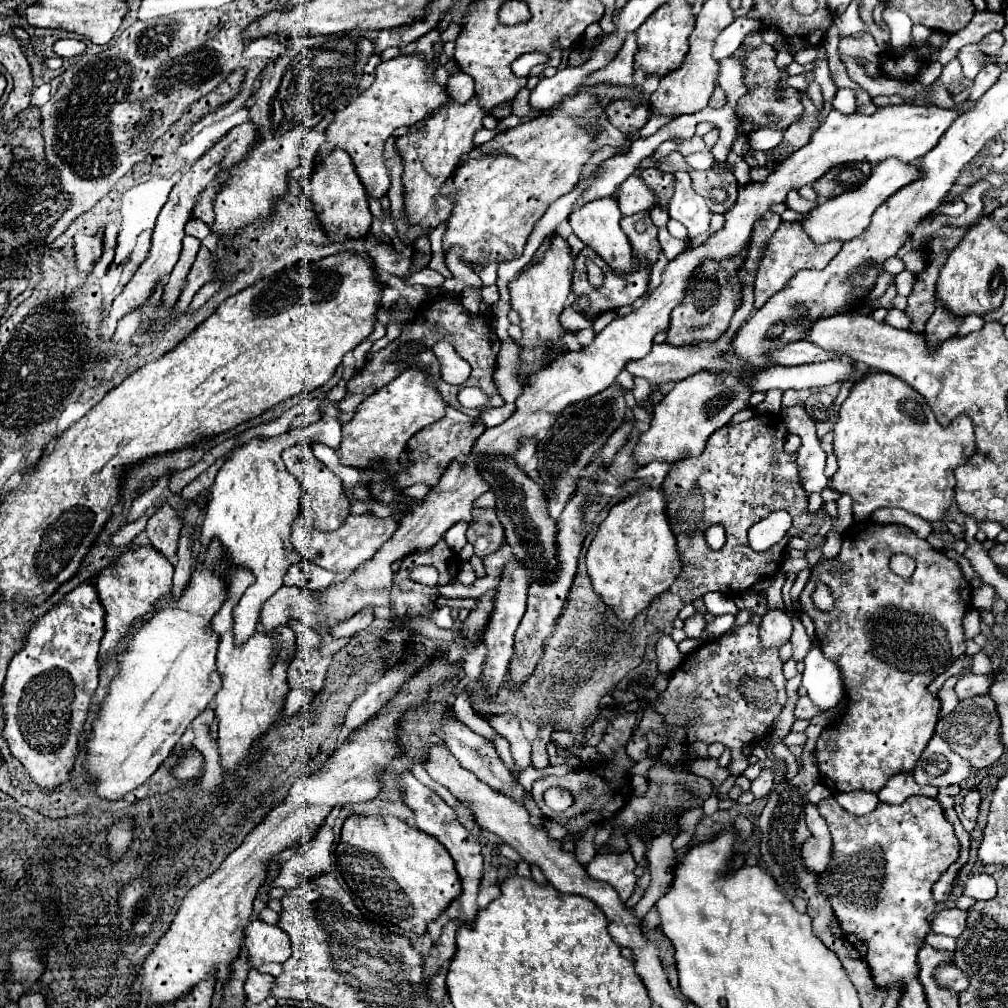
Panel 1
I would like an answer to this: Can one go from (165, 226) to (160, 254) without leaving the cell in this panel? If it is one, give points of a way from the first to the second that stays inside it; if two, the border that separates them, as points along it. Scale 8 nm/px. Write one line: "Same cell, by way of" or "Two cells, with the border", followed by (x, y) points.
Same cell, by way of (168, 245)

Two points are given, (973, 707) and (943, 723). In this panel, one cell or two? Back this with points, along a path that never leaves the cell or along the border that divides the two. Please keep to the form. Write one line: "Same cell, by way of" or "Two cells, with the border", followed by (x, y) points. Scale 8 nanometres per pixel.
Same cell, by way of (959, 717)

